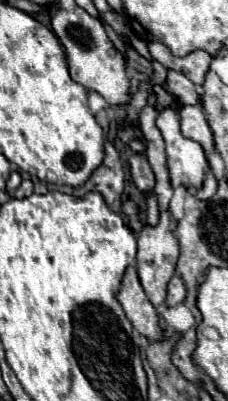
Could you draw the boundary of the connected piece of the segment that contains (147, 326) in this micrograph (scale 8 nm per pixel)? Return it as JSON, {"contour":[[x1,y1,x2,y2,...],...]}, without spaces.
{"contour":[[128,266,122,278,120,292,116,294,120,306,126,312,126,318,132,322,132,326,144,334,148,340,160,340,160,326,158,326,158,312,146,298,138,272,134,266]]}

